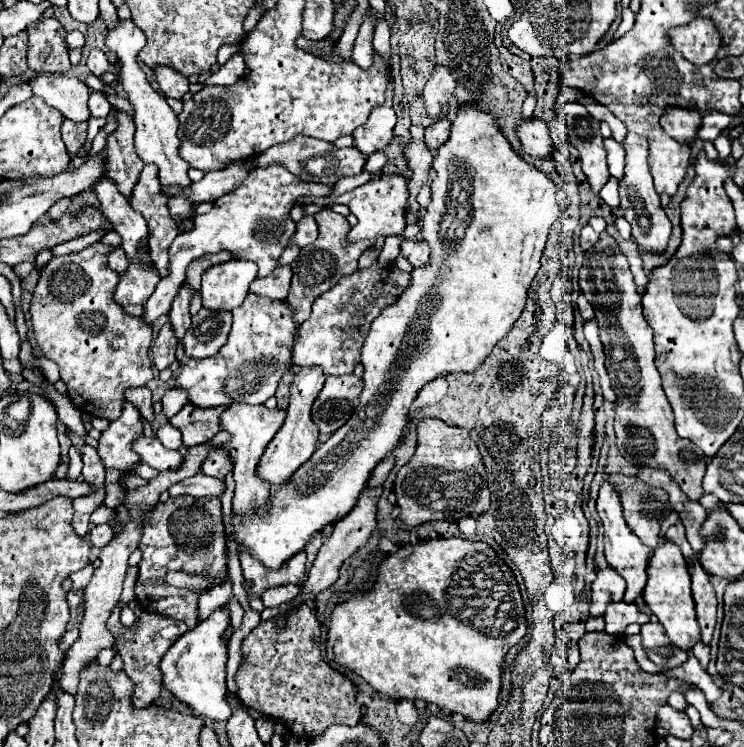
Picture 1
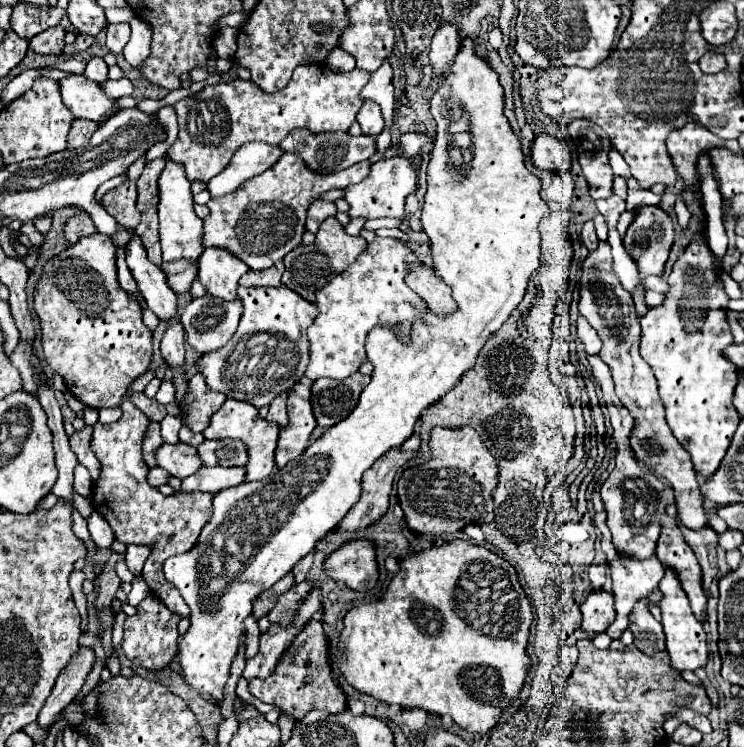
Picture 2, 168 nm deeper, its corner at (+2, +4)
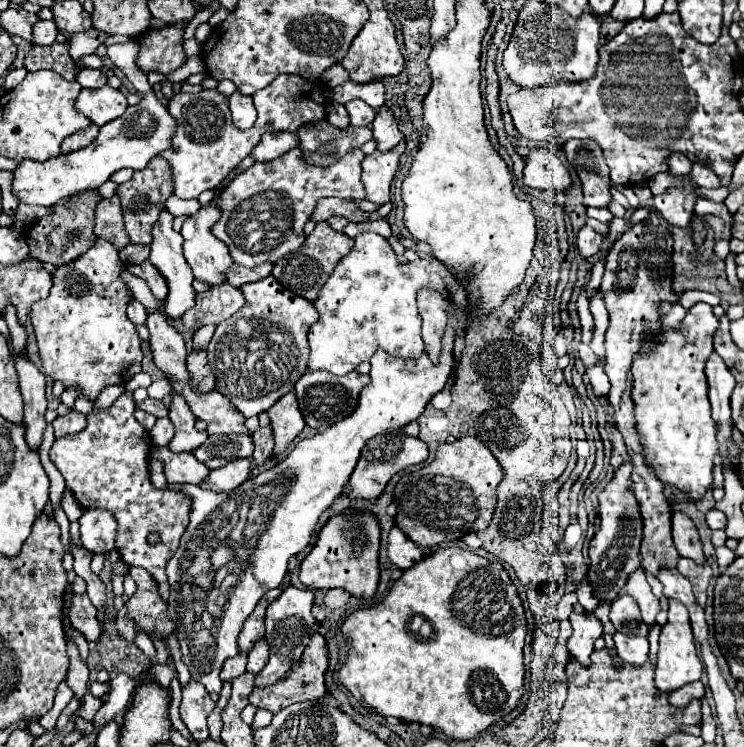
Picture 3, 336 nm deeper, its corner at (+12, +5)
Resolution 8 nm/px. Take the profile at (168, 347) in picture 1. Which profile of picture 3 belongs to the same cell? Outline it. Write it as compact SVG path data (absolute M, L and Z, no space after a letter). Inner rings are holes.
M126 390L110 408L92 410L88 414L88 426L82 432L56 438L56 442L50 448L50 460L60 470L60 474L64 476L66 488L74 494L74 498L78 500L78 504L82 508L94 506L94 508L106 508L106 510L114 512L114 516L118 520L116 548L118 548L122 560L128 566L140 566L140 568L148 570L152 574L152 578L158 582L160 596L166 600L168 594L170 594L166 564L168 564L168 558L172 558L172 554L176 552L180 536L184 534L184 530L188 526L188 512L190 512L192 500L186 498L184 494L178 494L178 492L172 492L172 490L156 490L152 486L148 458L150 458L150 450L152 450L154 444L152 444L150 434L144 430L142 424L138 424L138 420L134 418L132 412L134 412L132 392ZM150 534L158 534L160 540L156 544L148 544L146 538Z

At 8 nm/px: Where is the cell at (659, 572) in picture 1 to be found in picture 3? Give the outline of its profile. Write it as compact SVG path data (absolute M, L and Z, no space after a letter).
M670 602L668 610L668 624L662 626L660 632L660 650L658 650L658 664L656 664L656 688L662 692L674 692L684 684L696 682L702 678L704 664L696 654L696 644L692 636L692 628L688 626L688 610L678 602Z

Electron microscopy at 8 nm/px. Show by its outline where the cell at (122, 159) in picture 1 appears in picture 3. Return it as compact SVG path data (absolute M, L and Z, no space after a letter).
M118 196L106 198L96 206L96 228L94 228L94 232L98 238L112 242L116 248L124 248L130 244L130 238L124 230L122 208L120 208Z

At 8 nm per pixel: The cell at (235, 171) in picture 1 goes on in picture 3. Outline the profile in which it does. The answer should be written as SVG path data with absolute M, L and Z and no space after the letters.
M272 132L272 134L264 134L260 144L252 150L252 158L256 162L270 162L282 154L286 154L288 150L298 146L296 134L290 132Z

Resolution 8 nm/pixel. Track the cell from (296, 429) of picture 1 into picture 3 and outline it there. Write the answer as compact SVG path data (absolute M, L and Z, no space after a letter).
M288 392L280 402L276 402L270 410L270 426L274 432L274 456L282 454L290 442L302 432L304 428L304 418L300 414L300 408L296 396Z

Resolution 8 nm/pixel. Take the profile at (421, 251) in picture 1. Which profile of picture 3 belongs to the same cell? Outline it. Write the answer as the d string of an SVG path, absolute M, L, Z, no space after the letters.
M420 290L418 294L418 310L422 316L422 338L426 344L426 354L428 358L432 358L432 362L438 362L442 350L442 336L448 324L448 300L444 300L442 294L436 294L432 290Z

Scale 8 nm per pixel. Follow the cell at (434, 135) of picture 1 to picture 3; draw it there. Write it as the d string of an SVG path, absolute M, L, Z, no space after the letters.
M382 106L372 122L374 138L378 142L378 150L392 150L400 140L404 140L402 132L398 130L398 124L394 120L394 114L388 106Z

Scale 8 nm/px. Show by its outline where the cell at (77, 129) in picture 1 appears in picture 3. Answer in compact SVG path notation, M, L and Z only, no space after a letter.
M96 124L84 128L84 130L78 130L76 134L68 136L68 138L62 142L60 154L70 154L70 152L76 152L76 150L80 150L80 148L92 144L92 138L96 138L96 134L98 134L98 126L96 126Z

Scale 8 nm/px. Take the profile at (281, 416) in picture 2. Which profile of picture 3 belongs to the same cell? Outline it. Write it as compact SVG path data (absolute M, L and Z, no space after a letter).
M266 426L266 428L258 428L254 434L252 434L252 440L254 440L254 454L252 454L252 462L256 466L264 466L266 462L272 460L272 448L274 448L274 436L272 436L272 428Z

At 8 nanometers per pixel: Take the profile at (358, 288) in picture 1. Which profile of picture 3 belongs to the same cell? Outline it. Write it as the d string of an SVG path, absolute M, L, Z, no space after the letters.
M374 232L356 236L354 248L340 260L314 302L320 318L310 326L308 370L326 370L336 376L352 372L360 362L370 360L380 348L396 358L420 358L424 342L416 296L420 288L450 294L444 276L430 268L428 260L400 264L390 242Z

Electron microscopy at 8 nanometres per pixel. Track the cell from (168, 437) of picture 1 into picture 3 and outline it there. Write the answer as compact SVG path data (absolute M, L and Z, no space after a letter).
M158 418L154 428L150 430L150 436L156 446L168 446L174 436L174 424L170 422L170 418Z

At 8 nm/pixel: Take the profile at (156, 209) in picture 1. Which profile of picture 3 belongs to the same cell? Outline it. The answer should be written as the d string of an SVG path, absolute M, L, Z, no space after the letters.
M162 156L152 158L146 170L134 172L134 176L128 182L124 182L116 188L116 196L120 196L120 202L122 202L124 226L126 226L126 232L130 236L132 244L150 244L152 242L152 226L156 224L156 218L160 218L160 210L164 210L166 200L172 194L174 194L172 170Z

